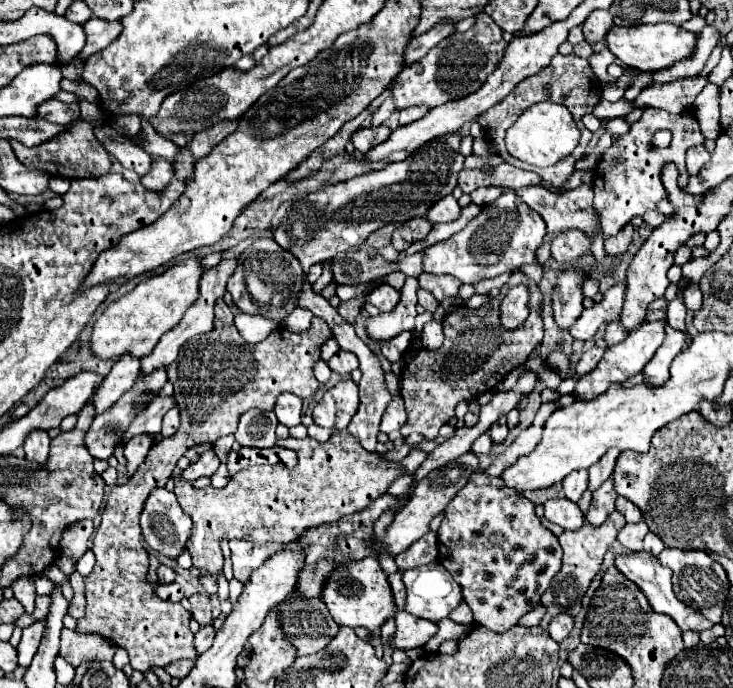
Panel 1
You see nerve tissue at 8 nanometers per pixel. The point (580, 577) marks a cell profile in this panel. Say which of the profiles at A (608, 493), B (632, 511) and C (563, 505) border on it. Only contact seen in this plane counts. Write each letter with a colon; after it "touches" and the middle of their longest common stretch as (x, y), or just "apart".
A: touches (600, 524)
B: touches (621, 514)
C: touches (575, 529)

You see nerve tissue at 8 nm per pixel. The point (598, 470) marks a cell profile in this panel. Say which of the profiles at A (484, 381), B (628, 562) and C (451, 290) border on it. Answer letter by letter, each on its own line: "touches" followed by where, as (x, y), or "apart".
A: apart
B: apart
C: apart

